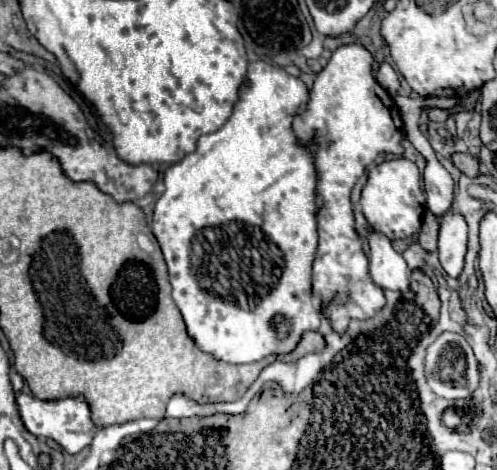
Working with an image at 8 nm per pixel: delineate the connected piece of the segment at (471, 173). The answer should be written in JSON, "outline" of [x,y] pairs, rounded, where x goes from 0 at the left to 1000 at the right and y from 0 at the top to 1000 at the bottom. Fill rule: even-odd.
{"outline":[[[913,328],[909,332],[909,345],[913,345],[913,353],[930,366],[930,370],[938,370],[942,379],[958,379],[958,374],[966,374],[966,345],[950,332],[950,328]]]}

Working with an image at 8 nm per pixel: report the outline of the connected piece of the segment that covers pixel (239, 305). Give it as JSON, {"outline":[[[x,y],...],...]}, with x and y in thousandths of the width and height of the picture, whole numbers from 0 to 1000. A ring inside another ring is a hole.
{"outline":[[[531,128],[503,132],[495,166],[499,166],[499,183],[487,179],[479,217],[471,221],[471,238],[455,255],[455,264],[439,281],[410,285],[398,298],[398,315],[390,328],[378,328],[370,340],[334,357],[330,383],[326,383],[334,404],[314,426],[310,460],[306,460],[306,477],[302,477],[310,502],[330,536],[338,579],[342,579],[346,634],[366,664],[378,715],[394,728],[394,736],[406,749],[431,757],[435,766],[459,770],[459,774],[507,774],[543,753],[584,753],[600,736],[604,719],[616,706],[644,698],[644,668],[640,668],[636,651],[628,647],[628,626],[624,626],[624,566],[632,553],[632,523],[640,523],[640,498],[636,498],[636,481],[632,481],[632,447],[636,447],[636,434],[632,434],[632,426],[636,426],[632,336],[624,336],[624,319],[616,319],[616,311],[600,311],[600,302],[592,302],[592,281],[584,277],[592,243],[604,243],[616,230],[620,187],[604,166],[579,157],[571,145],[535,136]],[[551,668],[571,668],[575,685],[584,685],[584,719],[575,719],[575,728],[559,728],[559,719],[551,719],[551,698],[543,694],[543,677]]]}

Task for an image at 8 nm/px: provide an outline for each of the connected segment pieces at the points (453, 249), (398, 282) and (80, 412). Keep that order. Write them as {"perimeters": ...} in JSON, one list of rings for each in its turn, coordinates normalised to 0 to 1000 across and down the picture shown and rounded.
{"perimeters":[[[[909,451],[889,460],[885,506],[881,506],[881,545],[893,579],[905,591],[922,591],[934,570],[934,545],[942,532],[942,481],[938,468]]],[[[761,494],[744,498],[744,587],[748,596],[793,621],[825,617],[825,574],[809,540],[801,540],[785,511]]],[[[36,838],[32,843],[32,864],[36,864],[36,881],[40,881],[44,902],[60,923],[113,936],[137,966],[153,966],[185,940],[193,906],[181,889],[181,868],[177,868],[177,860],[169,855],[165,843],[125,847],[125,851],[113,851],[113,855],[93,855],[93,851],[68,847],[64,838]]]]}

